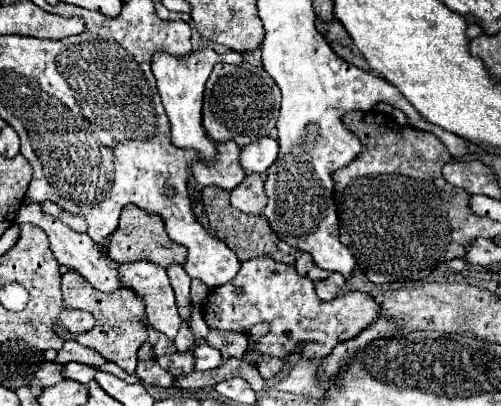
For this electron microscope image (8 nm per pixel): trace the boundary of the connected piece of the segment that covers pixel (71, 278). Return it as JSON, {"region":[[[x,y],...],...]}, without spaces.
{"region":[[[79,272],[63,274],[61,292],[63,292],[65,308],[89,310],[97,320],[97,324],[91,332],[69,336],[69,338],[73,338],[75,342],[79,342],[83,346],[89,346],[89,348],[97,350],[105,360],[115,362],[127,374],[135,374],[137,350],[147,340],[147,328],[145,328],[145,324],[141,324],[141,300],[137,300],[137,296],[133,296],[133,292],[129,292],[127,288],[115,290],[111,294],[99,292]]]}

